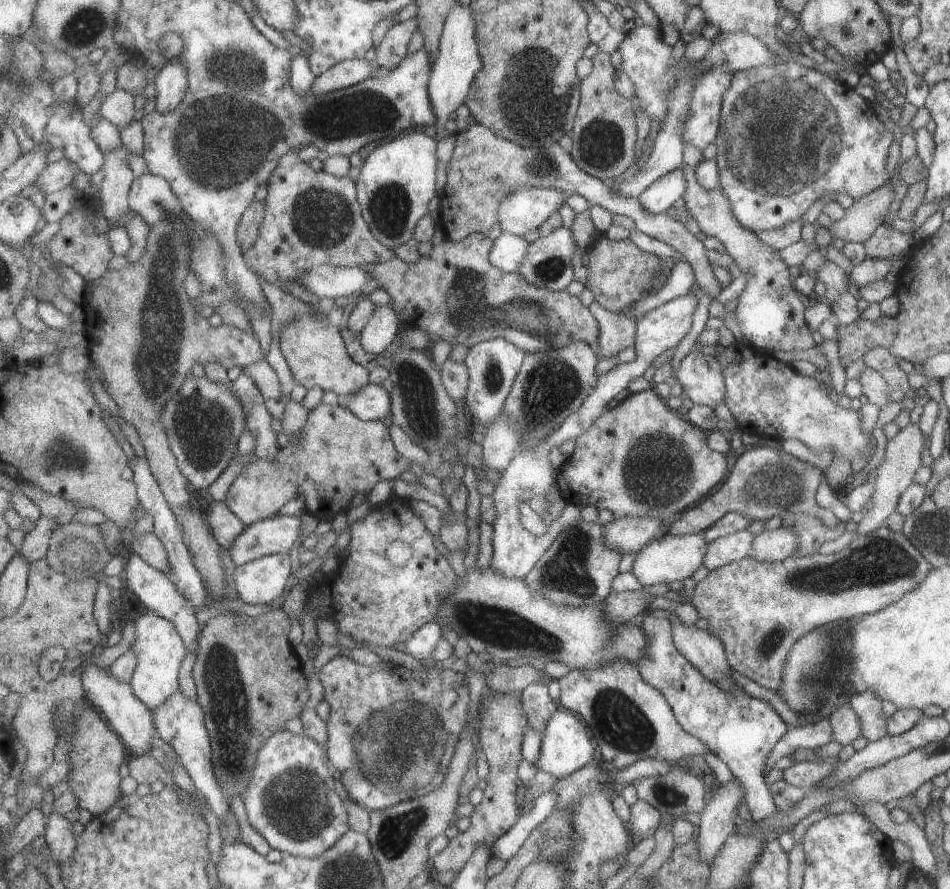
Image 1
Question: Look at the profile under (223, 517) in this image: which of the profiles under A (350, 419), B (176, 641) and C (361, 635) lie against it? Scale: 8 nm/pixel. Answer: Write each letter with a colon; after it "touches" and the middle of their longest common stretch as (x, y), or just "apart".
A: touches (235, 513)
B: apart
C: apart

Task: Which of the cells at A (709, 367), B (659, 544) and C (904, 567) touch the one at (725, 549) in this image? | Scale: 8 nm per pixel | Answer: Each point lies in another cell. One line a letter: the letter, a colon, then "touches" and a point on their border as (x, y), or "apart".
A: apart
B: touches (706, 553)
C: touches (729, 563)

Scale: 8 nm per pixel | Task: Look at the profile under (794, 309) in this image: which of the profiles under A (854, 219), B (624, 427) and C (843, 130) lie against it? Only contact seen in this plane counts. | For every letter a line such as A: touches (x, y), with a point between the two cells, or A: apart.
A: apart
B: apart
C: touches (734, 212)

